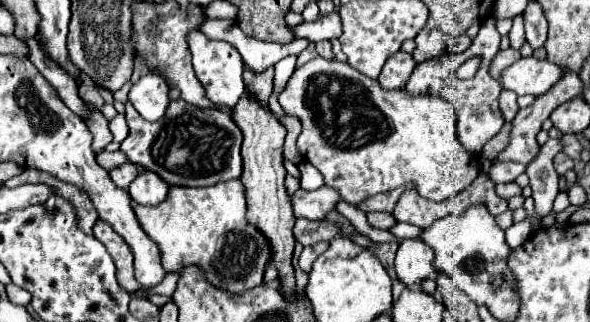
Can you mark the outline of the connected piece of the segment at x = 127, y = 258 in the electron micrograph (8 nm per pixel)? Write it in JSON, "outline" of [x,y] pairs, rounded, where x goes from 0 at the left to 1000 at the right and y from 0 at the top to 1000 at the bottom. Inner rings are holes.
{"outline":[[[164,683],[161,689],[158,733],[185,776],[188,801],[195,807],[202,888],[208,901],[215,901],[219,913],[222,907],[232,907],[239,888],[232,882],[232,870],[225,857],[225,783],[219,770],[219,758],[181,689],[175,689],[175,683]]]}

